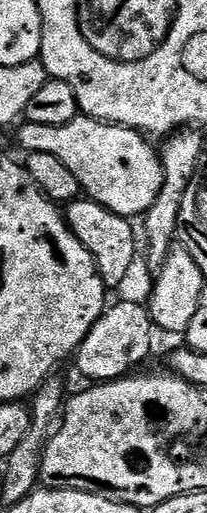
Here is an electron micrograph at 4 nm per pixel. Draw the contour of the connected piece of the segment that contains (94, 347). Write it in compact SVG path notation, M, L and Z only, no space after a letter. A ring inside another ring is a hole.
M128 299L125 303L105 306L102 317L94 321L94 329L86 333L82 345L76 350L74 364L80 370L84 381L93 384L112 383L115 379L125 378L137 370L139 363L148 359L152 351L152 318L148 316L147 306L143 302L135 303Z

